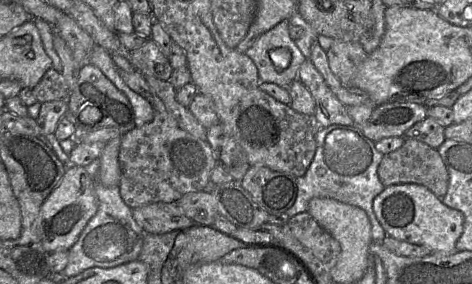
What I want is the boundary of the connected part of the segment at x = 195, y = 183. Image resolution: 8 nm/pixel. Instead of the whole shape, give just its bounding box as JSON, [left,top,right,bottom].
[118,70,217,209]

